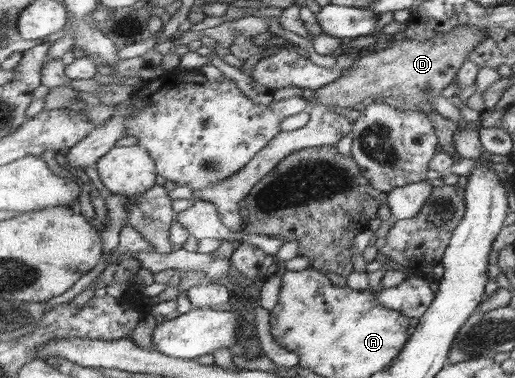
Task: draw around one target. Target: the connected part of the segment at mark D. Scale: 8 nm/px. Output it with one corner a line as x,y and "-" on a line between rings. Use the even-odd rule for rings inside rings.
461,25
454,31
445,33
443,37
433,37
433,39
406,38
397,41
377,53
359,59
352,71
344,73
338,81
316,90
314,100
326,107
334,105
354,109
378,100
380,96
393,99
404,96
407,106
430,115
439,135
441,149
451,153
458,160
462,157
455,148
454,137
456,137
458,128
462,127
462,123
452,122
450,119
436,114
432,102
436,96
441,95
446,87
452,85
458,71
467,63
468,55
476,47
480,47
486,38
487,35
481,27
-
424,94
430,97
424,97

